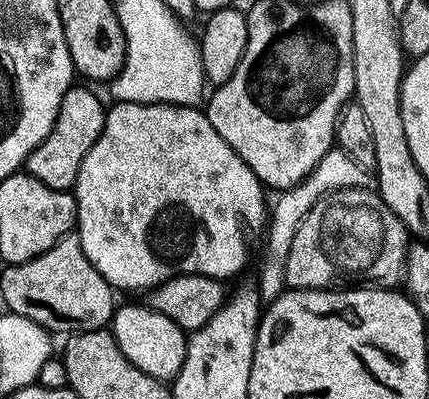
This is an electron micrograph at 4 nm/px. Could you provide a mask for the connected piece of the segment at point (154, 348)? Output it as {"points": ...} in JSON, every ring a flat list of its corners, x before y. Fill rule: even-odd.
{"points":[[127,304,116,307,111,318,109,331,115,335,117,346,133,366,145,370,153,378,167,382,175,377,185,362,187,336,182,328,177,326,165,314,154,312,149,306,143,308,139,304]]}

